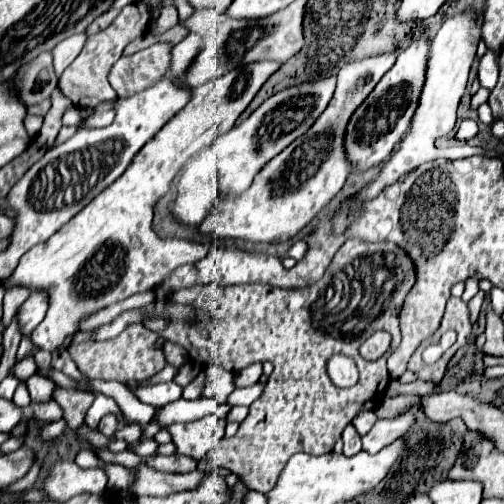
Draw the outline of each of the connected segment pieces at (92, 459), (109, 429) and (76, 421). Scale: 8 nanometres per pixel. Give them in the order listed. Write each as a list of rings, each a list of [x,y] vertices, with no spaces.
[[[80,451],[78,455],[76,455],[76,463],[80,465],[80,467],[92,467],[92,465],[100,465],[100,459],[92,453],[92,451]]]
[[[108,413],[108,415],[104,415],[104,417],[102,417],[98,430],[100,433],[104,433],[104,435],[108,435],[108,437],[110,437],[110,435],[116,431],[116,427],[118,427],[118,417],[116,417],[116,415],[112,415],[112,413]]]
[[[58,387],[54,393],[54,401],[64,409],[64,419],[68,421],[68,427],[78,431],[84,423],[88,407],[94,403],[94,395],[88,391],[66,391]]]

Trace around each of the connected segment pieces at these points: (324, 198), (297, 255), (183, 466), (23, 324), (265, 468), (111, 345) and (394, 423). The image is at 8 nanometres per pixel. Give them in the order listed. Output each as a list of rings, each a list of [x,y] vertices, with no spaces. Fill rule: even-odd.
[[[384,53],[346,63],[338,71],[336,93],[330,105],[310,131],[300,135],[280,155],[268,161],[254,177],[254,183],[240,197],[218,197],[218,205],[214,205],[210,217],[202,221],[200,233],[252,243],[282,243],[296,237],[334,199],[346,177],[352,173],[352,167],[342,155],[342,131],[346,129],[350,113],[354,113],[354,109],[368,97],[394,61],[394,53]]]
[[[300,239],[300,241],[296,241],[296,243],[290,247],[288,257],[294,257],[296,261],[302,261],[302,257],[306,257],[308,251],[310,251],[310,245],[308,245],[304,239]]]
[[[154,455],[146,459],[146,465],[162,473],[190,473],[196,469],[196,461],[184,455],[170,455],[170,457]]]
[[[32,293],[18,309],[18,329],[22,335],[30,337],[32,331],[36,329],[36,325],[44,319],[46,315],[46,309],[48,309],[48,295],[46,293]]]
[[[348,239],[332,259],[330,267],[326,269],[326,275],[322,281],[308,285],[304,289],[280,289],[270,287],[262,283],[246,283],[246,285],[194,285],[186,289],[174,291],[168,301],[186,301],[190,305],[198,305],[206,315],[212,315],[212,321],[206,321],[206,325],[168,325],[162,333],[158,333],[162,339],[170,339],[178,345],[182,345],[188,351],[188,357],[194,363],[200,365],[220,365],[226,371],[240,371],[250,363],[262,363],[264,359],[274,365],[274,373],[268,379],[266,391],[260,399],[256,399],[250,405],[248,417],[240,423],[240,429],[234,437],[222,439],[208,455],[210,467],[224,467],[236,475],[248,485],[248,489],[254,491],[270,491],[282,469],[286,467],[288,459],[294,453],[330,453],[334,449],[334,443],[342,437],[342,431],[352,419],[364,411],[374,409],[386,393],[386,387],[390,383],[386,359],[378,361],[366,361],[360,357],[358,347],[364,339],[368,339],[374,331],[384,329],[392,333],[392,345],[390,353],[400,345],[400,327],[398,327],[398,313],[402,307],[402,301],[406,293],[414,285],[414,265],[410,257],[398,245],[394,243],[366,243],[358,239]],[[342,353],[356,361],[360,379],[350,389],[338,389],[330,377],[326,363],[332,355]]]
[[[130,325],[130,329],[108,341],[84,341],[80,345],[70,345],[68,349],[82,375],[88,379],[143,381],[162,371],[166,365],[163,350],[154,345],[154,331],[146,329],[144,325],[140,329],[138,325]]]
[[[414,411],[402,413],[394,419],[378,419],[376,425],[362,437],[362,447],[368,453],[378,453],[382,445],[388,445],[390,441],[394,441],[394,437],[402,437],[402,433],[406,433],[412,425],[416,425]]]

